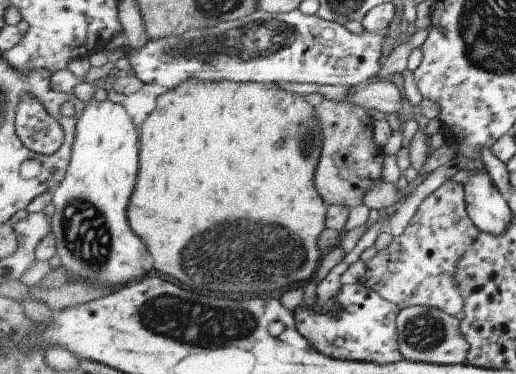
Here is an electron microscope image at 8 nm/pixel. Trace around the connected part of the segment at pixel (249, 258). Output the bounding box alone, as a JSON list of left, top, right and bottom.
[129,79,330,297]

